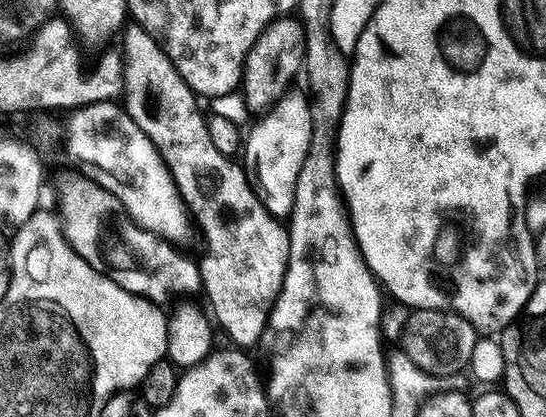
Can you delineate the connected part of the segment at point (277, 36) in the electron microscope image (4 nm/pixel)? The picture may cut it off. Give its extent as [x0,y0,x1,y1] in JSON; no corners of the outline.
[241,17,306,113]

